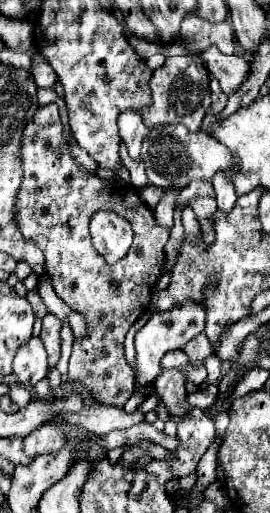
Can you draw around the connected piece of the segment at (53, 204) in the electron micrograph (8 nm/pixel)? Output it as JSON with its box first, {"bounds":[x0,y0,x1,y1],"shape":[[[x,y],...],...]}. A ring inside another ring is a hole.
{"bounds":[16,102,170,408],"shape":[[[54,102],[40,106],[23,132],[24,180],[16,202],[18,226],[24,238],[32,240],[44,252],[46,272],[56,294],[74,312],[80,312],[88,320],[86,338],[74,340],[68,362],[68,380],[84,384],[100,404],[122,408],[134,392],[134,374],[124,358],[124,336],[140,314],[148,310],[152,286],[158,280],[156,268],[158,276],[164,270],[164,246],[168,242],[170,228],[156,222],[153,210],[142,202],[134,186],[120,186],[120,190],[108,192],[105,190],[106,181],[84,170],[66,152],[50,152],[52,160],[40,160],[48,150],[68,150],[66,140],[62,138],[58,106]],[[100,210],[120,214],[130,222],[134,231],[130,258],[122,258],[112,266],[92,250],[92,238],[88,234],[90,216]]]}

